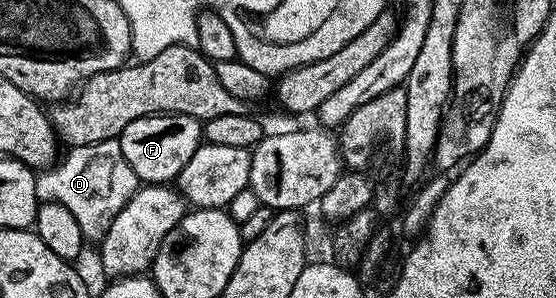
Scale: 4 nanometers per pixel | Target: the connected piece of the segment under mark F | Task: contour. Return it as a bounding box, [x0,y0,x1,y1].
[120,114,203,184]

